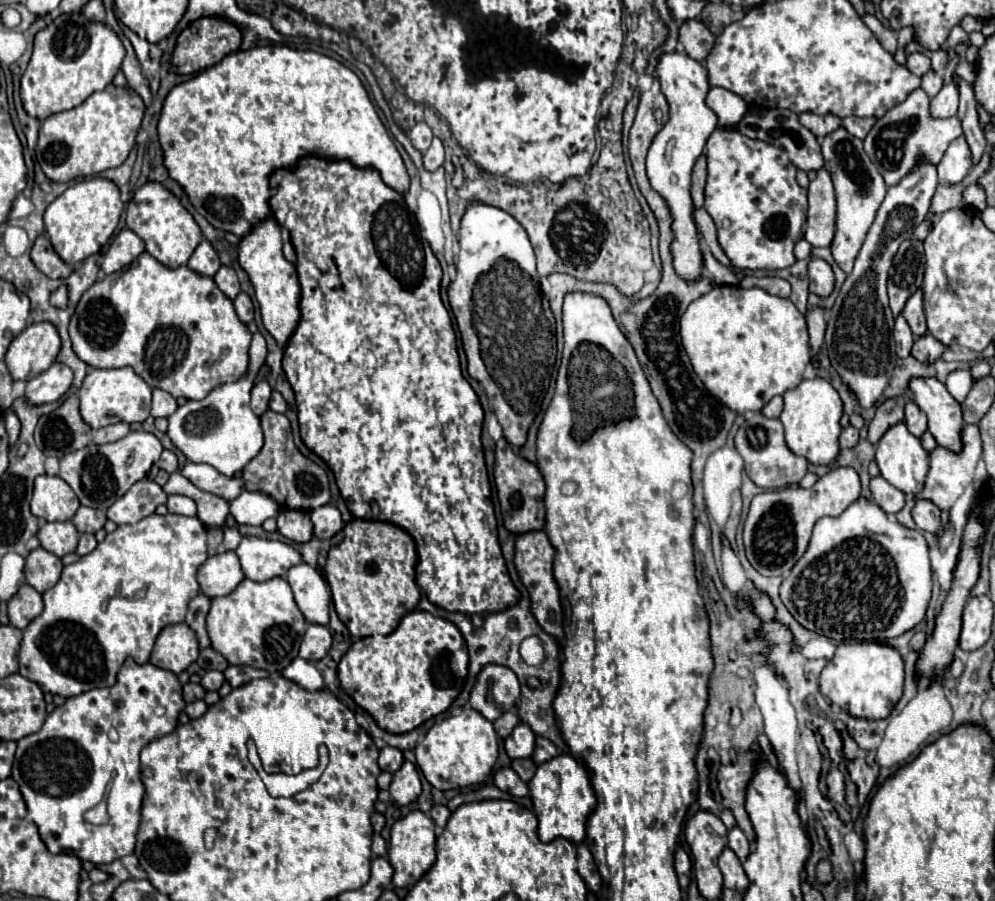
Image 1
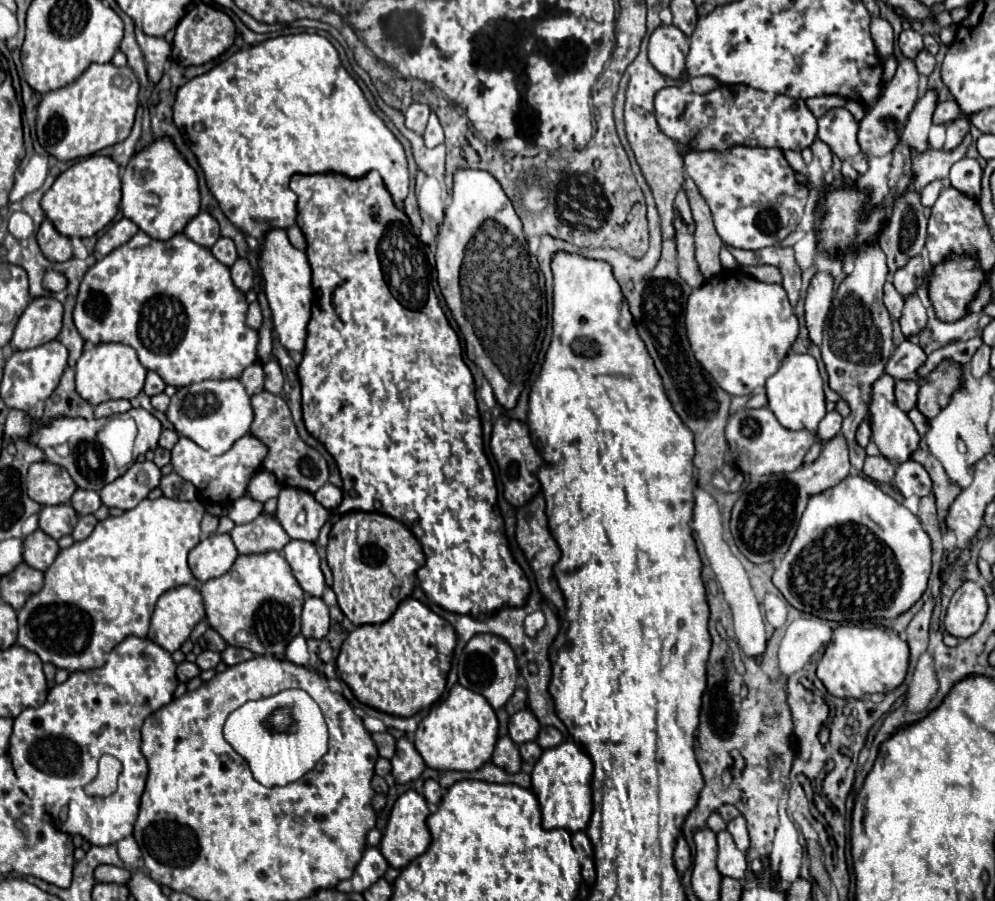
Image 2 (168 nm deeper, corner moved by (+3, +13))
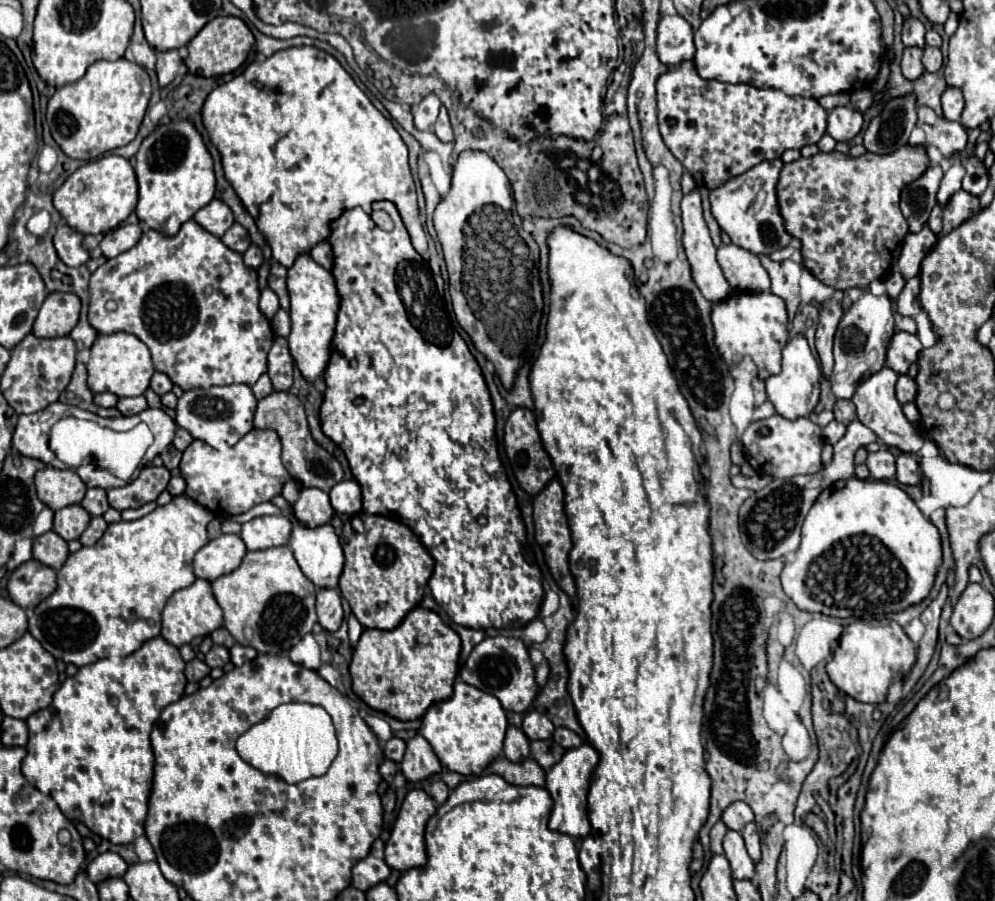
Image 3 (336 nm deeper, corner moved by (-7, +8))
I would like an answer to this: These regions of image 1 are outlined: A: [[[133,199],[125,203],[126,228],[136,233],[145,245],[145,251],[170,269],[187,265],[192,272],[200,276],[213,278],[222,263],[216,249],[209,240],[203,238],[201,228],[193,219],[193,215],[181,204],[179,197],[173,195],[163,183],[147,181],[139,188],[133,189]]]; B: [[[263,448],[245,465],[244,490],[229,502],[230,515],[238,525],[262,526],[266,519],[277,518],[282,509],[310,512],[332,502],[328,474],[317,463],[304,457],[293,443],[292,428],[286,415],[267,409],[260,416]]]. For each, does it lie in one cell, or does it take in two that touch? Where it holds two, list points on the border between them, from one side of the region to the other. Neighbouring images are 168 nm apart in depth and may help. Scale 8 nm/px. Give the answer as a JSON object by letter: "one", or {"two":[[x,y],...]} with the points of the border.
{"A":{"two":[[203,238],[192,251],[186,264]]},"B":{"two":[[244,490],[265,492],[282,508]]}}

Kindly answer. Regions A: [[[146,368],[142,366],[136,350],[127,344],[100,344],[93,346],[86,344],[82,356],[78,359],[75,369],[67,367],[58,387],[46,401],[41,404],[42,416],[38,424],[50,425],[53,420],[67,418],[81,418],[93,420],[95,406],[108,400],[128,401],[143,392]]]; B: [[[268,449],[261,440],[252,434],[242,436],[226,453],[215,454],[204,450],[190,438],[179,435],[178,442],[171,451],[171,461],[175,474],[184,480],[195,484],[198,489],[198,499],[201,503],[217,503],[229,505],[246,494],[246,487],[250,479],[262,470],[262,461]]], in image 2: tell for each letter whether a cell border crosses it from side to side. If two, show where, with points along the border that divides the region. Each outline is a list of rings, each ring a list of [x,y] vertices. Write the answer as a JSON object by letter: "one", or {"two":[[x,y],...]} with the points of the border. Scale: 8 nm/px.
{"A":{"two":[[75,369],[75,391],[94,407]]},"B":"one"}

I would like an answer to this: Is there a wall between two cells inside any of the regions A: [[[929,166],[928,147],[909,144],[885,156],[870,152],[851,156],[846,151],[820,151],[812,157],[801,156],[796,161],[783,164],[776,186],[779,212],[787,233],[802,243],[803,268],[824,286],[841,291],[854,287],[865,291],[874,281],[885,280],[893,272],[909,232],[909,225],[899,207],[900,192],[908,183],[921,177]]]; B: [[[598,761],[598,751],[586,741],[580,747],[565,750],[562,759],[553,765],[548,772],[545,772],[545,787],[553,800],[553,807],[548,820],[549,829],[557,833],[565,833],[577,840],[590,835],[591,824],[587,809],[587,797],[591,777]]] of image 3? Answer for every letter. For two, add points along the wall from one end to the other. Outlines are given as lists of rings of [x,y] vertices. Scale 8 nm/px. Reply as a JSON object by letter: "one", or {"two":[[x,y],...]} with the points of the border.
{"A":"one","B":"one"}

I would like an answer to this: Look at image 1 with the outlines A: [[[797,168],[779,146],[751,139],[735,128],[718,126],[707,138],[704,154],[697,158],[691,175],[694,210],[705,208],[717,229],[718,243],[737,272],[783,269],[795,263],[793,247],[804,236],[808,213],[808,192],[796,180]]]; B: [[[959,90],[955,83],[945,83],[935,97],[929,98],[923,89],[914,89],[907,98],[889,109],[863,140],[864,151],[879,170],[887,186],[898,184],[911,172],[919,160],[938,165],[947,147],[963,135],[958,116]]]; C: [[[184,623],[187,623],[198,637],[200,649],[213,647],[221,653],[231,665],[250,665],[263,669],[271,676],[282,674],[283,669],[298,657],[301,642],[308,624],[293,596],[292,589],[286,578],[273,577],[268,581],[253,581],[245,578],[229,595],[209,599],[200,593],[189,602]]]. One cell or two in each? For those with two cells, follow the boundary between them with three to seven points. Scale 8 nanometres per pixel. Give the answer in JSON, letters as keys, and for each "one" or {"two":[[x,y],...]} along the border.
{"A":{"two":[[704,154],[706,163],[706,177],[703,190],[704,207]]},"B":{"two":[[930,98],[928,111],[934,118],[957,116]]},"C":{"two":[[211,599],[210,607],[205,617],[205,628],[210,645]]}}

